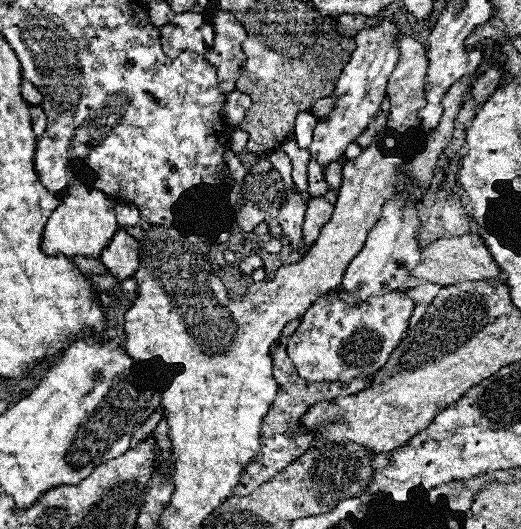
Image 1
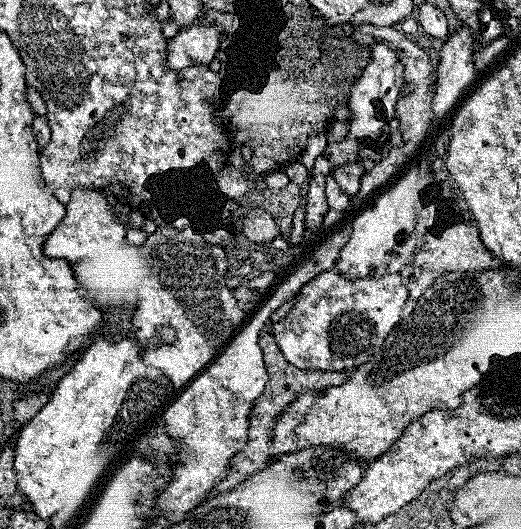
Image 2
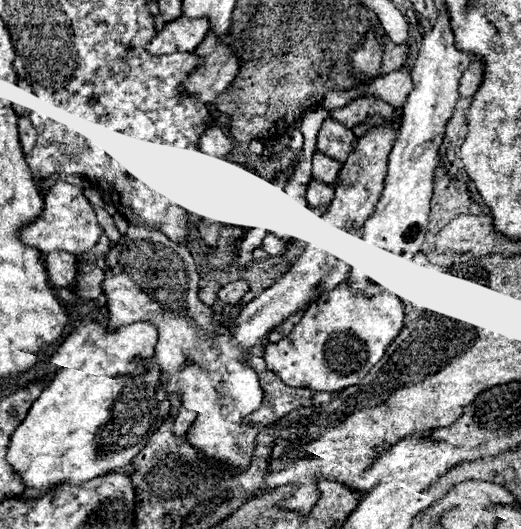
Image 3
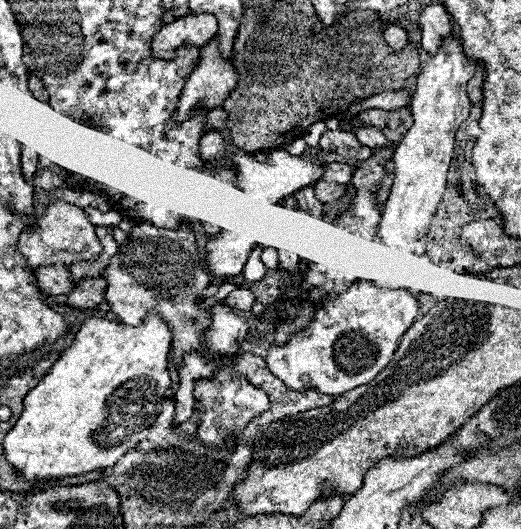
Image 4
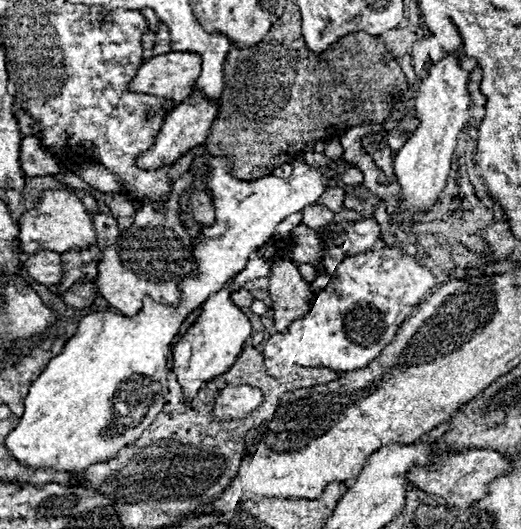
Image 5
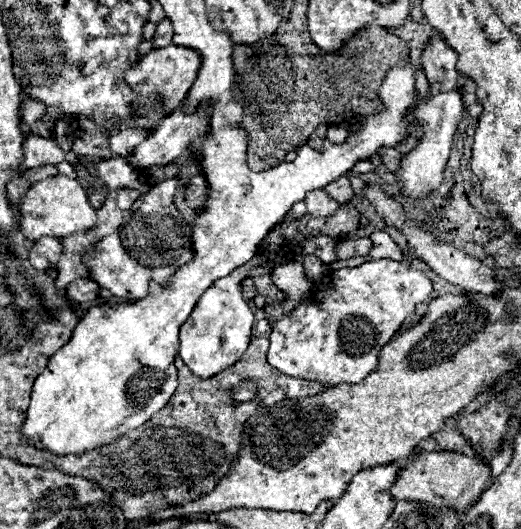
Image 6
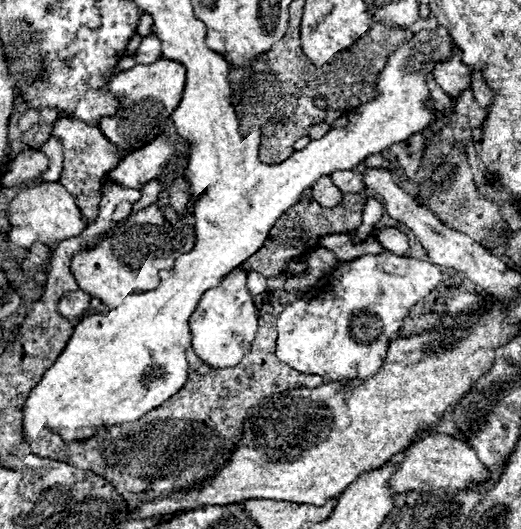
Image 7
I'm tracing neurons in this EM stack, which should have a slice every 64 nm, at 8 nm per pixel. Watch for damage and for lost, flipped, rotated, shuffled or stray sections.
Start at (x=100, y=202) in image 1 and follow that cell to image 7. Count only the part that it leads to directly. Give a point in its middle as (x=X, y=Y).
(x=46, y=213)

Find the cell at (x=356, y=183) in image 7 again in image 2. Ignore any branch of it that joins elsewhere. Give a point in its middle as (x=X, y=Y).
(x=337, y=200)

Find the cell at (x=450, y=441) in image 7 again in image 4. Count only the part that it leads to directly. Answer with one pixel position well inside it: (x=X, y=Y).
(x=462, y=510)

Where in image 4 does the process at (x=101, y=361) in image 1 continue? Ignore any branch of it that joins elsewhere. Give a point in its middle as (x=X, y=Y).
(x=100, y=400)

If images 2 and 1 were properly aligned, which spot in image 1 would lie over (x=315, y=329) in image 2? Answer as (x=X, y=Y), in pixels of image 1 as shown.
(x=327, y=340)

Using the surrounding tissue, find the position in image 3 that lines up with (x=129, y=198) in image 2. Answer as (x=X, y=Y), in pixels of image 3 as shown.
(x=107, y=197)

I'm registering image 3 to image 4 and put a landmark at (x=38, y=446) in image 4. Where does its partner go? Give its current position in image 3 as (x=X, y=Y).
(x=48, y=444)

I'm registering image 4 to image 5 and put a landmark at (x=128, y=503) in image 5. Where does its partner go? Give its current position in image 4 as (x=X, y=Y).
(x=129, y=505)

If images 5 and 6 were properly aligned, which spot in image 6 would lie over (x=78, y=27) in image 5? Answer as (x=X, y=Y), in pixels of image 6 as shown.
(x=84, y=16)

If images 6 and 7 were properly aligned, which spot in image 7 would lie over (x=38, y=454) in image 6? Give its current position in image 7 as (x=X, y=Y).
(x=45, y=445)

